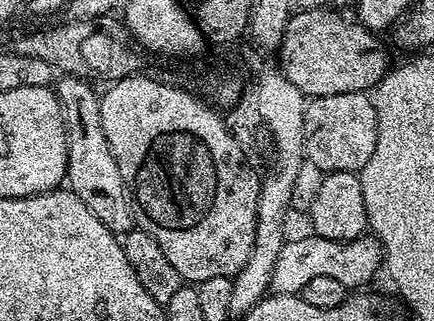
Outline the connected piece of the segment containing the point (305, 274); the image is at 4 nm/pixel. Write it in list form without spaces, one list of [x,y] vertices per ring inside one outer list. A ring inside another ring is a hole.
[[[314,235],[299,237],[296,241],[287,239],[277,254],[277,263],[273,263],[270,292],[299,295],[307,284],[318,277],[337,279],[337,283],[341,283],[348,291],[359,291],[370,286],[367,284],[381,273],[384,265],[383,244],[374,235],[344,242]]]

